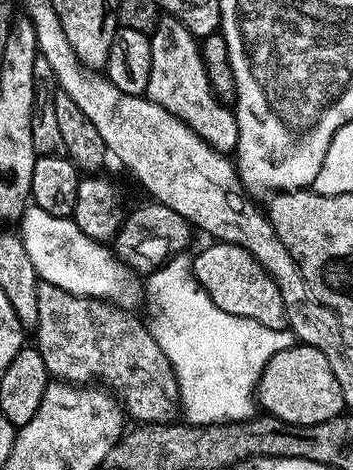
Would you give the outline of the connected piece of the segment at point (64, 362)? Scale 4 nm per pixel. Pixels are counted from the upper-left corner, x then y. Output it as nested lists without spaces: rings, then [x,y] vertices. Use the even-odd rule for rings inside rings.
[[[38,281],[39,320],[35,327],[37,351],[43,356],[43,364],[47,364],[50,375],[54,379],[71,384],[87,384],[91,378],[103,378],[114,386],[112,389],[123,403],[130,419],[141,424],[150,422],[172,423],[179,410],[177,397],[177,377],[175,376],[167,356],[163,356],[163,348],[153,339],[148,325],[141,322],[129,310],[121,306],[113,306],[112,301],[99,298],[84,298],[78,294],[67,292],[63,288],[55,288],[55,284]]]

